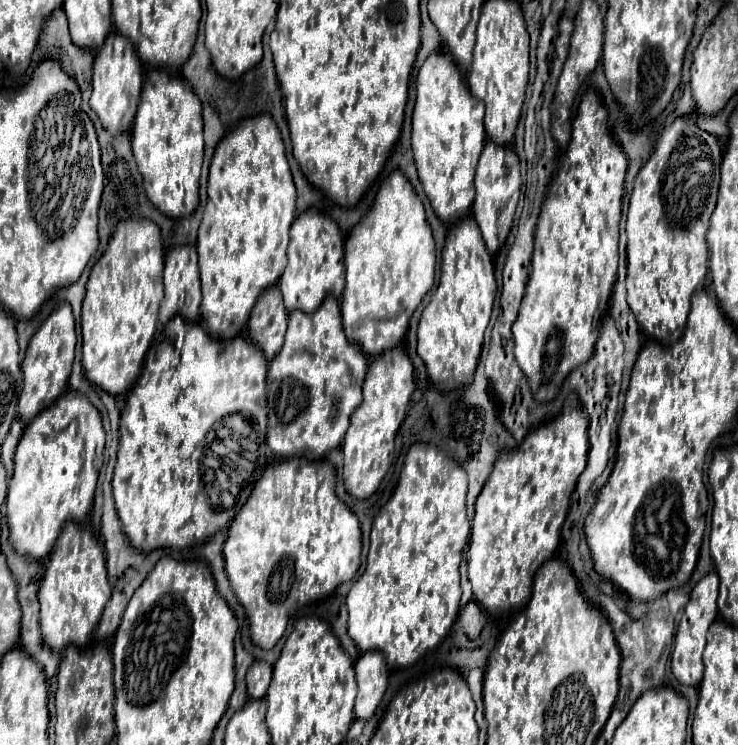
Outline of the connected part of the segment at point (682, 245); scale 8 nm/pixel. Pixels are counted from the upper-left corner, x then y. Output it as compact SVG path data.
M695 115L677 117L657 137L653 155L635 177L635 189L627 213L627 303L647 335L677 343L687 323L689 301L697 285L703 283L707 273L707 243L705 233L709 217L717 203L719 191L719 165L721 165L719 139L697 127Z

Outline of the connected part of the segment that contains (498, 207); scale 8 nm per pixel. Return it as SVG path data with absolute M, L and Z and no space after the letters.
M489 139L479 157L475 175L475 201L473 201L473 217L479 223L489 253L495 253L505 243L519 195L521 195L519 157L515 155L513 147L499 147Z

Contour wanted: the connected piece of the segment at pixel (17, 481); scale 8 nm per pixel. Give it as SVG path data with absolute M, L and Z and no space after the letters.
M65 391L25 429L15 451L15 475L7 493L7 523L15 549L33 559L45 559L67 519L87 519L103 465L105 431L99 411L79 391Z

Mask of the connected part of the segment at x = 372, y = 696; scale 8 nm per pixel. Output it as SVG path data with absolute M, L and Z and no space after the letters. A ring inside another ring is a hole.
M367 651L355 663L355 677L359 687L355 715L357 719L371 719L387 689L387 661L379 651Z

